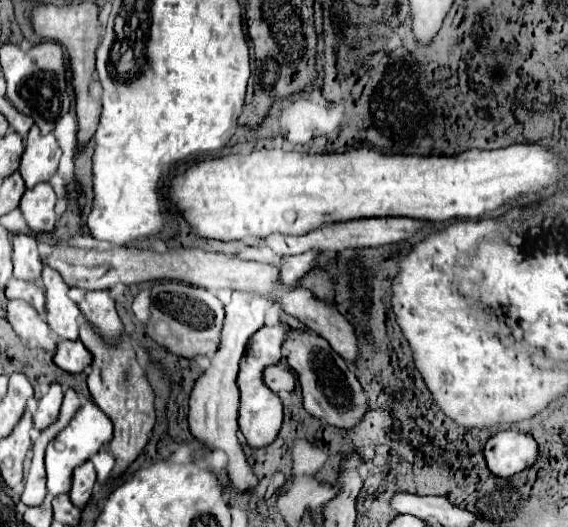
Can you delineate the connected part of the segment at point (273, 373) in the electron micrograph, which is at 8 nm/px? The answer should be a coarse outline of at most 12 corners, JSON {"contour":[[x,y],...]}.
{"contour":[[271,365],[263,381],[275,393],[293,391],[293,371]]}

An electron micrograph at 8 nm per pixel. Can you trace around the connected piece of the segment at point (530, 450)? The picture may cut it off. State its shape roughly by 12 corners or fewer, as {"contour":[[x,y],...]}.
{"contour":[[503,429],[485,445],[489,471],[511,477],[535,463],[529,433]]}

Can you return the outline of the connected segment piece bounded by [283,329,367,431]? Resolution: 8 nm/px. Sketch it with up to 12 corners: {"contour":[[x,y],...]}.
{"contour":[[291,329],[287,361],[303,407],[355,431],[367,397],[355,373],[321,339]]}

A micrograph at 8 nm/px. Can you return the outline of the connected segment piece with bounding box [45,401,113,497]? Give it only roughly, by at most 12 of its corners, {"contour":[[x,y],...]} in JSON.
{"contour":[[85,401],[47,445],[47,491],[113,439],[109,417]]}

